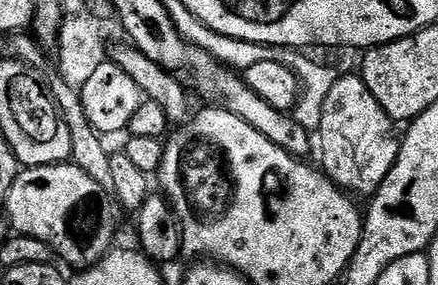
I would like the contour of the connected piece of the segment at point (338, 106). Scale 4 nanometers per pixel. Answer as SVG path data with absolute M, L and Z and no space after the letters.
M339 76L335 80L322 104L320 129L323 132L321 168L325 176L339 189L351 194L374 194L396 163L400 133L394 130L396 122L380 103L376 103L376 95L368 91L361 76Z

